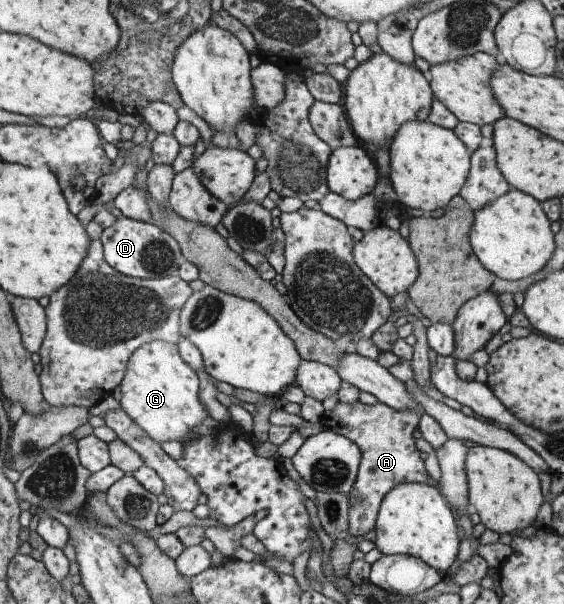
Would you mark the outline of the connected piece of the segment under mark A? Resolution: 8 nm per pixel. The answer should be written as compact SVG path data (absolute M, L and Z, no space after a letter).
M360 400L352 404L338 402L334 410L323 413L322 424L328 430L339 433L353 441L361 449L361 462L352 493L349 495L349 532L351 535L366 535L375 529L377 513L383 497L399 483L430 483L432 479L424 468L422 452L416 446L414 430L419 425L421 415L414 408L397 410L377 402L363 404Z

